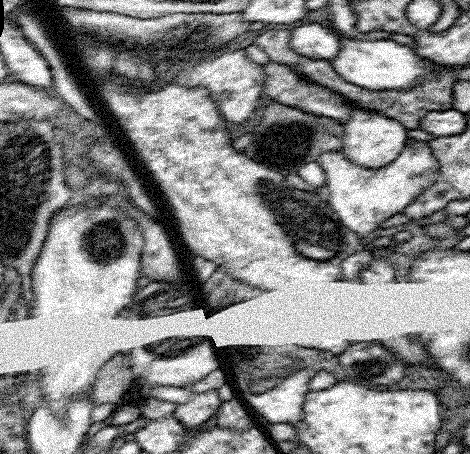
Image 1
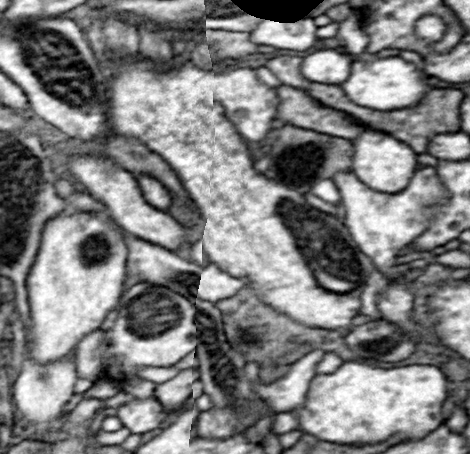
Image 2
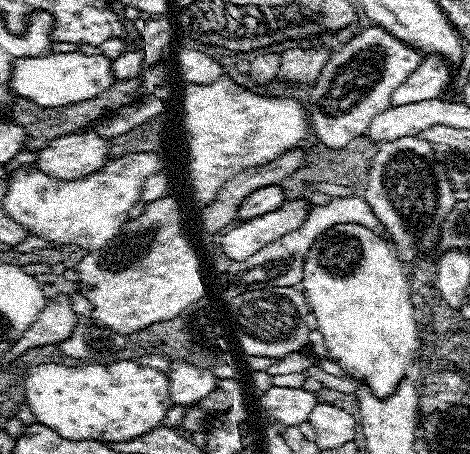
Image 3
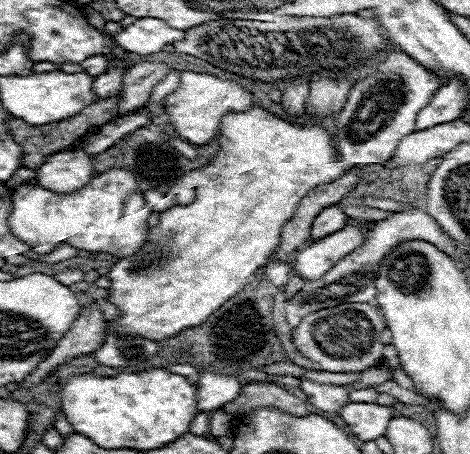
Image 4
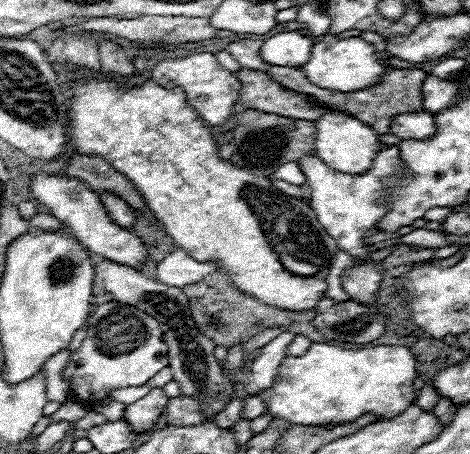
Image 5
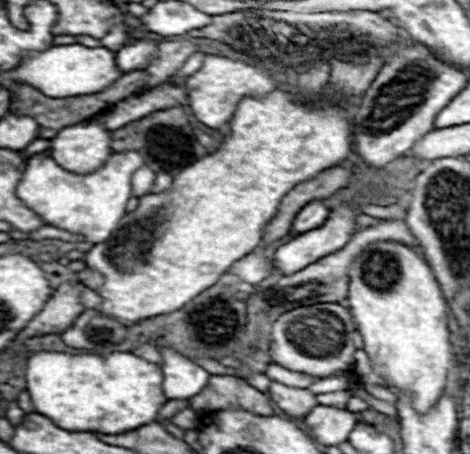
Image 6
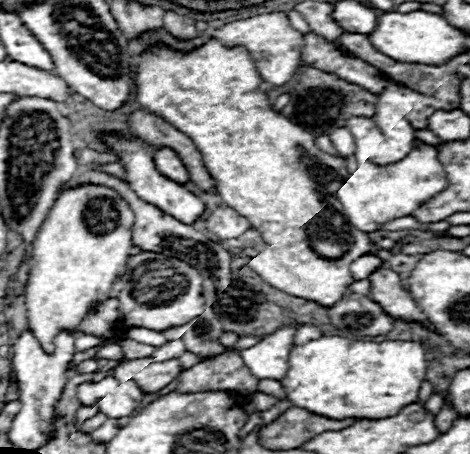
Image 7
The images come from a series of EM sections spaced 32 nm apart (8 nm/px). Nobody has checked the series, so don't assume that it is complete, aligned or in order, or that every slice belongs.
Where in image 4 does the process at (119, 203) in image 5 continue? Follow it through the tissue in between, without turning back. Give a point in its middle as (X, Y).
(329, 221)

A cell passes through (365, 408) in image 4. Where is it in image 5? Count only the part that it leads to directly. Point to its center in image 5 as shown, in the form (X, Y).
(114, 437)

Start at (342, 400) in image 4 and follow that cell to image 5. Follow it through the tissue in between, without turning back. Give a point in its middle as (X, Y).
(143, 415)

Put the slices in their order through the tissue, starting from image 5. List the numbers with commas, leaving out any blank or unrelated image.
5, 2, 1, 7, 6, 3, 4

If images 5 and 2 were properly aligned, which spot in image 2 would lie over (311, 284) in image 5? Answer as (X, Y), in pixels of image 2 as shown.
(344, 301)

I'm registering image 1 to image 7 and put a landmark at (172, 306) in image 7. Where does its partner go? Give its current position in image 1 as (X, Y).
(190, 356)

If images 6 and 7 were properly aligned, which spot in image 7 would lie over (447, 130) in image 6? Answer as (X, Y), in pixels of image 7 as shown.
(42, 72)

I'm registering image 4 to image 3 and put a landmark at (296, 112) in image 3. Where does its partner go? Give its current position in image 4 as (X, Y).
(324, 137)

